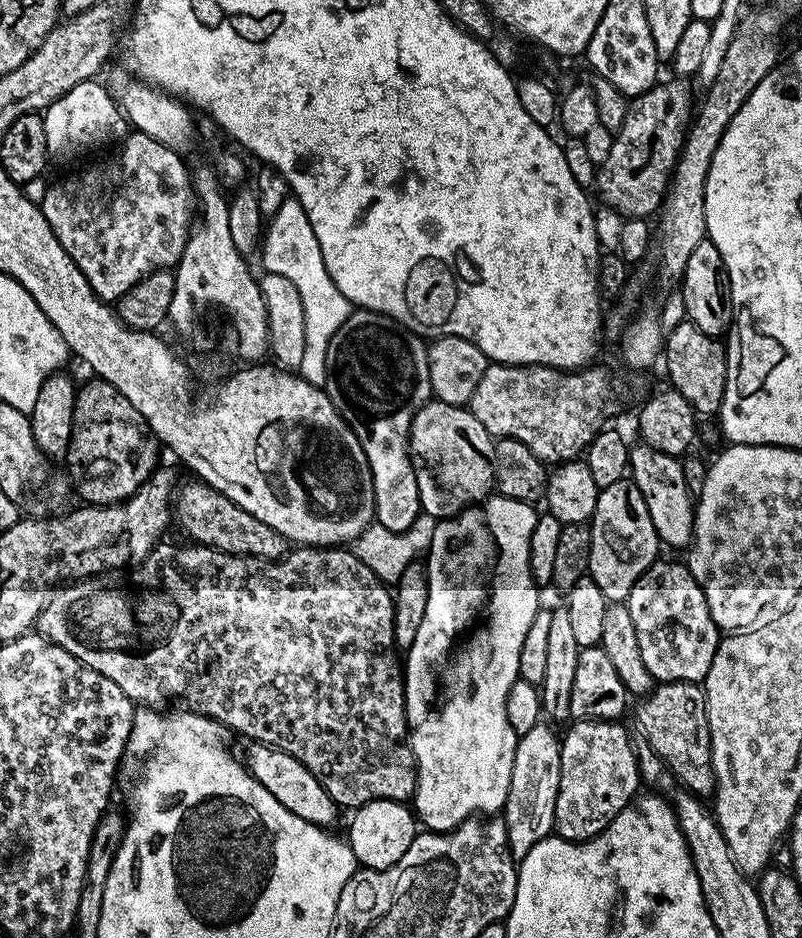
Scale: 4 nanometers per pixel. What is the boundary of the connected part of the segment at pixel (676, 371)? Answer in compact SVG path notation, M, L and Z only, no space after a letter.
M687 318L666 333L662 367L668 371L668 380L672 383L669 385L682 394L682 398L686 398L686 402L690 402L692 409L701 417L715 417L726 394L729 349L724 348L724 342L710 334L702 334L702 330L698 330L698 326L694 326Z

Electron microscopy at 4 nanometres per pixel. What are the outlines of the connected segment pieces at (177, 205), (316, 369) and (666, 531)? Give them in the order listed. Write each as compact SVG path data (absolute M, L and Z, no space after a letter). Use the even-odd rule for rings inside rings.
M135 130L129 131L118 147L120 149L109 160L100 160L82 169L77 176L68 176L57 184L49 183L42 195L44 217L50 222L50 230L54 230L62 250L66 250L78 270L82 270L96 297L105 302L120 300L130 286L151 272L175 269L198 212L190 168L184 165L185 157L181 153L150 138L150 134Z
M295 198L282 202L278 214L274 214L267 221L262 237L263 252L263 271L290 278L302 298L302 307L305 310L305 350L298 367L298 375L314 386L324 388L328 382L328 351L332 339L352 315L354 305L344 297L342 290L338 290L338 286L334 286L326 270L326 262L322 262L322 250L310 226L310 218L306 218L306 210L302 210Z
M643 442L637 445L630 452L630 479L642 492L654 530L665 545L668 543L672 548L687 549L692 543L694 529L694 497L687 490L681 461L649 448Z

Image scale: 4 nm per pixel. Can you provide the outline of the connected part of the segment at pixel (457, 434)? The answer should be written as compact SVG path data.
M429 398L414 414L414 422L408 435L408 451L418 482L418 498L422 512L435 518L451 518L493 495L496 482L495 449L496 440L467 407Z

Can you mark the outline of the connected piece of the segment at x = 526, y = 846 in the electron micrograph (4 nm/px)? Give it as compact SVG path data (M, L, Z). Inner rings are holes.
M541 722L530 734L519 737L514 754L514 770L510 778L510 790L502 809L502 819L508 835L508 849L513 860L519 862L535 844L542 842L554 829L554 806L560 785L561 737L547 723Z

